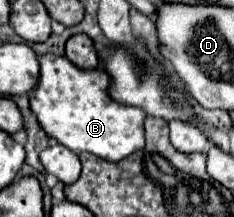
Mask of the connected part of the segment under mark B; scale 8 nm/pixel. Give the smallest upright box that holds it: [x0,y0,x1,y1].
[30,54,146,162]

